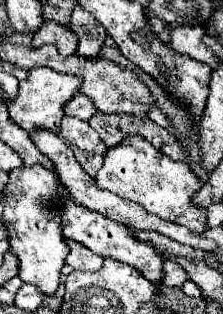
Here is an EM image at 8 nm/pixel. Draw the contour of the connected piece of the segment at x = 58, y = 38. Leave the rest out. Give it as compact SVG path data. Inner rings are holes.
M54 21L42 23L42 27L32 35L32 47L40 47L46 43L56 45L62 57L70 57L76 51L76 35L68 27Z

